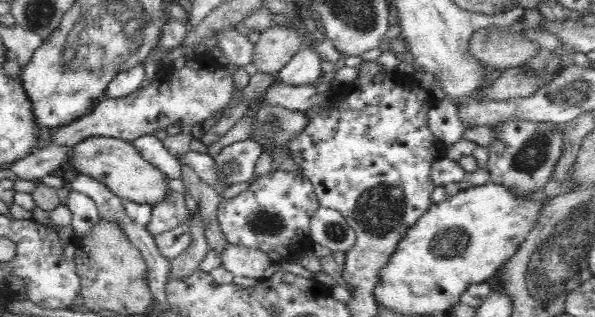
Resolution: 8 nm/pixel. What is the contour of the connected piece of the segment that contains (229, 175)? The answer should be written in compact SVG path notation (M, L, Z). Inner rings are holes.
M249 138L224 147L214 157L221 182L229 186L238 182L248 182L253 177L255 163L261 157L261 153L260 145Z

